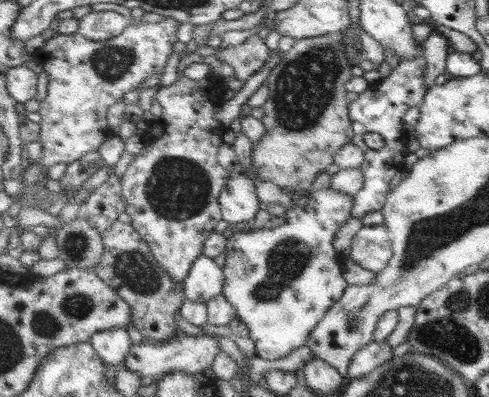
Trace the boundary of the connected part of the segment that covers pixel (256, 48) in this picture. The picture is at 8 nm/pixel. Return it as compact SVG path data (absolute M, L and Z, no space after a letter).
M255 34L238 46L219 50L214 56L233 68L234 78L245 81L248 76L264 65L269 54L271 52L265 46L264 40L259 39Z

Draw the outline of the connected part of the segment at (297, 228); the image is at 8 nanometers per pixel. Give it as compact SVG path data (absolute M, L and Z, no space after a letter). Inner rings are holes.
M331 187L322 189L310 189L307 203L304 206L291 205L284 210L285 222L277 227L264 226L262 229L245 229L240 231L232 230L226 238L224 254L225 262L222 269L222 295L224 299L234 308L236 317L247 327L248 336L254 344L255 356L263 360L275 360L285 356L294 348L303 346L309 331L316 326L324 312L341 296L343 289L348 285L342 275L342 264L333 250L333 238L335 232L342 222L351 217L351 197L332 189Z

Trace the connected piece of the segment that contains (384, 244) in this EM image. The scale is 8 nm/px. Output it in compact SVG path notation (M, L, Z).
M381 225L362 226L351 238L347 257L365 270L379 272L391 257L390 236Z

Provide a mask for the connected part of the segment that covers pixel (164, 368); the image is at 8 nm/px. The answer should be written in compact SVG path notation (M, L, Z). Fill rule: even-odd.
M202 333L201 336L185 335L165 343L143 341L132 346L131 352L126 356L124 366L143 376L159 378L171 371L183 371L189 374L202 373L210 368L215 354L219 352L214 336Z

